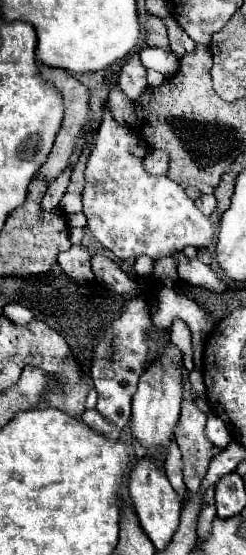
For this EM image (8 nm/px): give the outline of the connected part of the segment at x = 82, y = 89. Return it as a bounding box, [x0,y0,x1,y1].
[39,65,91,181]

